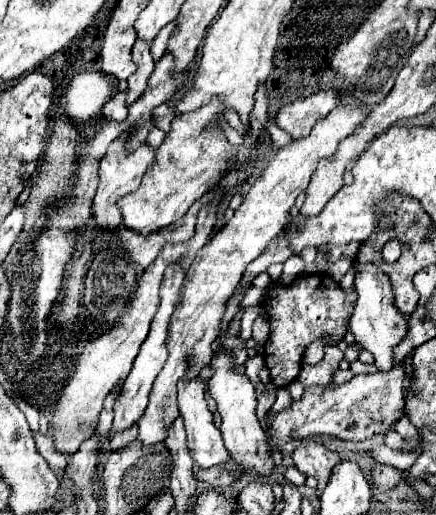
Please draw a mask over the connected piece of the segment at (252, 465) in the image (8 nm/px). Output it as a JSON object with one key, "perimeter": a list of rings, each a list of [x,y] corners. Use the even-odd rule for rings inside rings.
{"perimeter":[[[230,350],[214,356],[210,366],[214,370],[214,376],[210,378],[208,386],[210,386],[212,398],[218,402],[218,412],[222,416],[220,432],[222,432],[222,438],[226,442],[226,448],[228,448],[230,456],[234,456],[236,464],[240,468],[244,468],[244,474],[248,474],[252,478],[270,476],[276,464],[274,464],[272,454],[270,454],[266,432],[262,430],[262,426],[256,418],[256,390],[254,390],[254,384],[248,380],[248,376],[234,372],[234,362],[230,358]]]}

